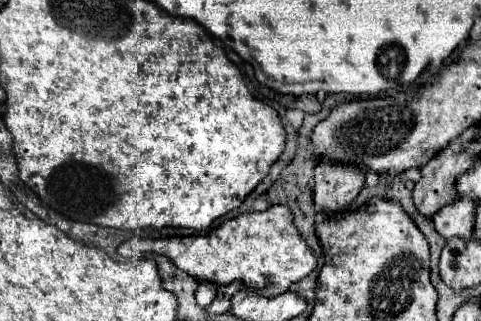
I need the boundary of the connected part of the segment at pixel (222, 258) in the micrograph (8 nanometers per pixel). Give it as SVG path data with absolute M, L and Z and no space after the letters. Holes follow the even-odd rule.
M270 206L264 212L240 214L218 228L198 236L170 236L170 238L132 238L118 248L120 256L134 258L142 252L156 252L168 256L178 268L198 280L216 284L230 284L242 280L248 288L262 288L264 296L286 292L294 282L308 276L318 258L306 244L302 232L294 226L294 214L288 206ZM270 284L268 290L264 286Z

